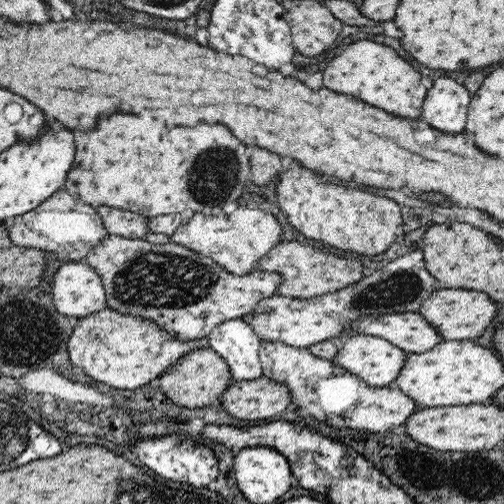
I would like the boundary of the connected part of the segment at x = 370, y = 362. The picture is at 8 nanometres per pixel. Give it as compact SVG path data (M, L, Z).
M354 335L337 342L337 344L338 350L332 360L339 367L345 368L365 380L372 388L393 387L396 374L400 374L400 366L404 364L407 354L406 351L394 346L388 340L370 335Z

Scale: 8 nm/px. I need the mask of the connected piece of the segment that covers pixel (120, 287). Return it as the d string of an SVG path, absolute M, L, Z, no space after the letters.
M110 234L88 252L84 262L100 275L108 309L154 321L179 341L207 337L219 324L239 319L243 314L252 312L252 308L262 298L276 295L276 288L280 284L278 273L256 270L244 276L233 275L210 258L194 254L185 246L176 243L150 244L144 239L124 238Z

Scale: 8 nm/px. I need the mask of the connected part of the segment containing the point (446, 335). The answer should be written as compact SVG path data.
M440 288L436 292L432 290L432 294L428 294L428 298L424 298L424 302L420 304L417 312L436 329L436 333L442 340L472 341L494 322L494 316L500 306L501 304L491 299L488 294L480 291Z

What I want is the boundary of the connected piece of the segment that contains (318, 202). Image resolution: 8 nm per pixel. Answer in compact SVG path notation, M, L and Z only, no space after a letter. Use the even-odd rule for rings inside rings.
M296 162L285 168L278 184L278 206L300 234L326 246L364 256L376 256L390 248L400 226L400 208L394 200L336 184L324 184Z

